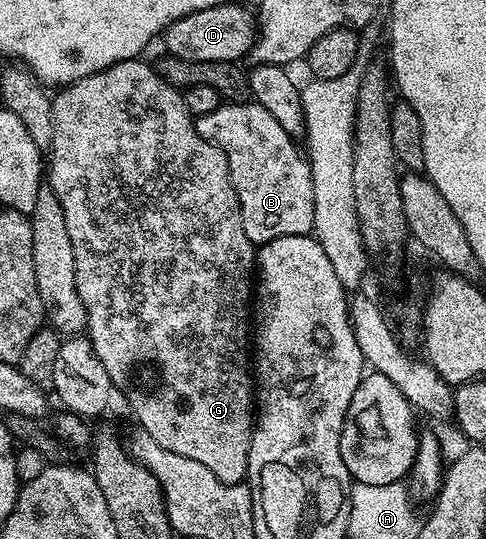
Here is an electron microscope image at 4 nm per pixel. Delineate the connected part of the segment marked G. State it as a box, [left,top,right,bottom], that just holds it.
[48,58,256,483]

